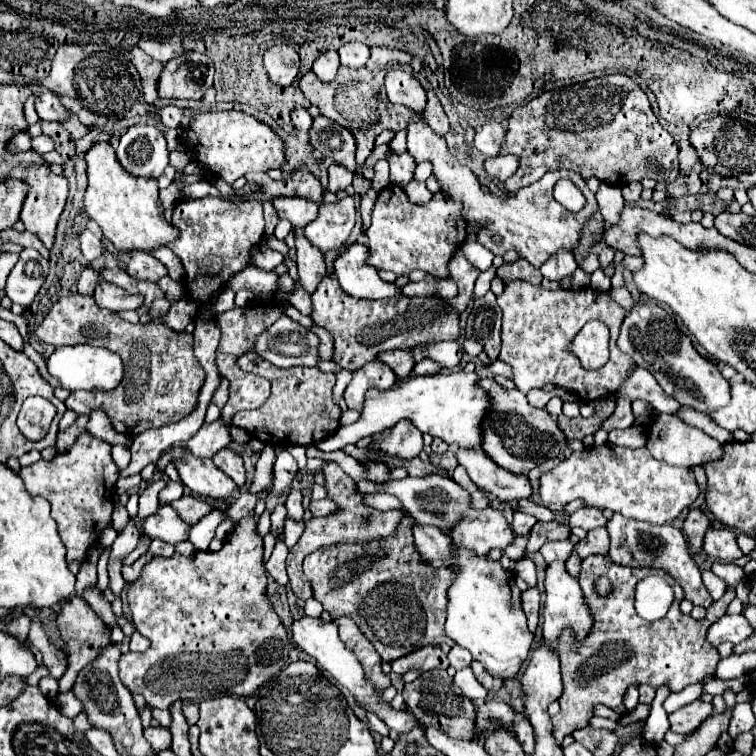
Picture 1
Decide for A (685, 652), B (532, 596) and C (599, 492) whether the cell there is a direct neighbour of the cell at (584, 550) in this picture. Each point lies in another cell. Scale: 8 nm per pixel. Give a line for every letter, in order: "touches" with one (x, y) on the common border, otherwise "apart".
A: touches (594, 554)
B: apart
C: apart

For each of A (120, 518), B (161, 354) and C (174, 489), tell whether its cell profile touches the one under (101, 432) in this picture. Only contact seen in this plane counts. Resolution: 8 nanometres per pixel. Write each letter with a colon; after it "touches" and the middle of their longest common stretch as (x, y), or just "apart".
A: apart
B: touches (110, 421)
C: apart

